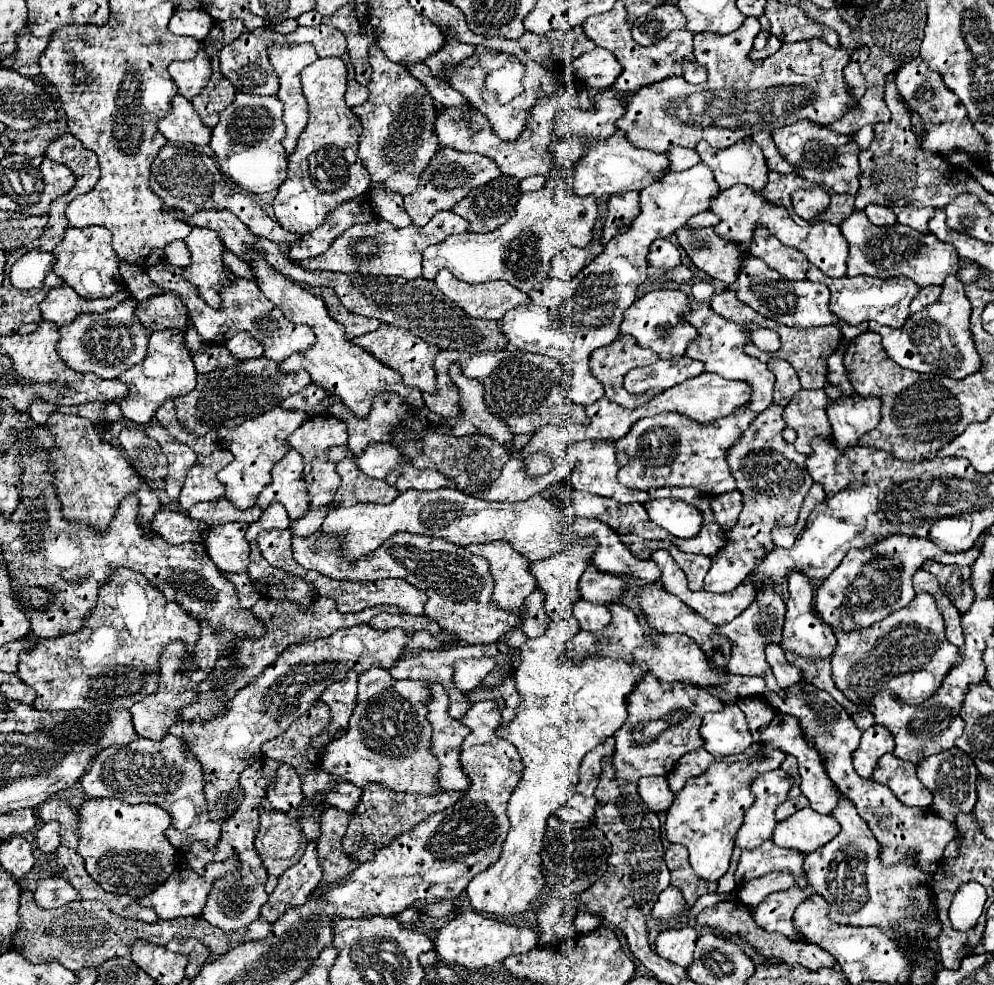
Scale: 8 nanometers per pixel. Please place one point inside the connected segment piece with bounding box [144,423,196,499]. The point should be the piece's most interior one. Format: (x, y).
(180, 457)

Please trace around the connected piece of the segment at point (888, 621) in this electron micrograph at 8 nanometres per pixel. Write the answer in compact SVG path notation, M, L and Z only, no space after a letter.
M918 593L906 607L872 627L854 633L836 633L836 639L832 681L858 707L850 717L860 731L875 724L872 715L866 713L866 697L872 699L876 691L886 689L908 705L920 705L942 685L948 671L962 661L958 647L946 641L944 619L930 593Z

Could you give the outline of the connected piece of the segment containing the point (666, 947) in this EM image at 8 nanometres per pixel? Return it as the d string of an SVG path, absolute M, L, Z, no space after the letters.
M692 927L662 931L656 939L656 953L666 961L672 961L688 969L692 965L692 951L694 951L696 939L698 939L698 933Z

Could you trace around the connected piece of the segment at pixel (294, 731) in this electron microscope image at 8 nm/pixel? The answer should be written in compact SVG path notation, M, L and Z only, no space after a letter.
M316 701L298 721L294 721L282 735L266 741L262 753L270 759L280 759L296 769L298 775L306 773L314 765L320 765L318 755L308 751L308 743L328 725L330 711L324 701Z

